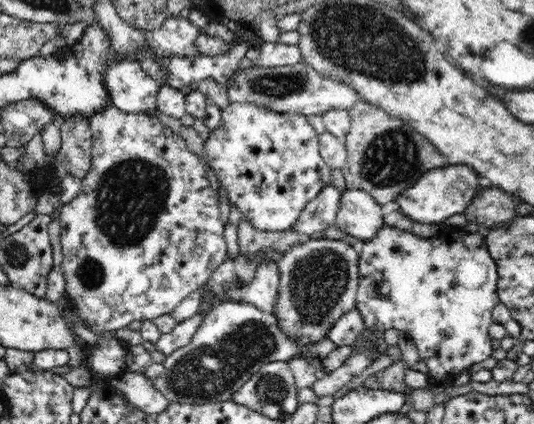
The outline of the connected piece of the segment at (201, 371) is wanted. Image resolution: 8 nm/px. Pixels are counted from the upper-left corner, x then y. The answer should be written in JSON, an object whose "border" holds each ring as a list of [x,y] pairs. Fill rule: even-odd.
{"border":[[[229,301],[221,302],[203,319],[201,326],[193,335],[193,339],[185,347],[173,351],[164,362],[165,376],[154,381],[156,388],[168,399],[169,402],[181,402],[184,404],[205,405],[206,402],[232,401],[233,395],[243,388],[247,381],[261,370],[261,367],[273,361],[289,361],[297,355],[310,355],[310,357],[324,358],[336,348],[333,343],[323,339],[306,348],[297,344],[288,337],[286,331],[279,326],[278,319],[256,306],[245,302]]]}

